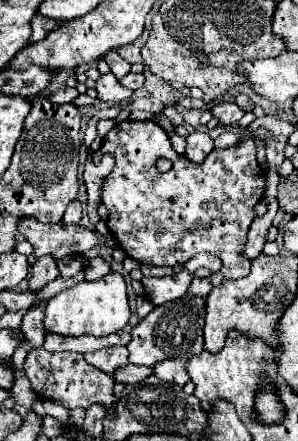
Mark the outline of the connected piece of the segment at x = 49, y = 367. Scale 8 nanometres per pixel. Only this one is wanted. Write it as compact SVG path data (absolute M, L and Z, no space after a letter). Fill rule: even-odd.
M31 347L23 363L23 373L31 381L31 389L41 399L51 399L69 411L75 407L87 409L91 403L103 403L107 409L111 409L115 403L113 377L101 373L101 369L93 369L93 365L89 365L81 353L49 353L43 347Z

